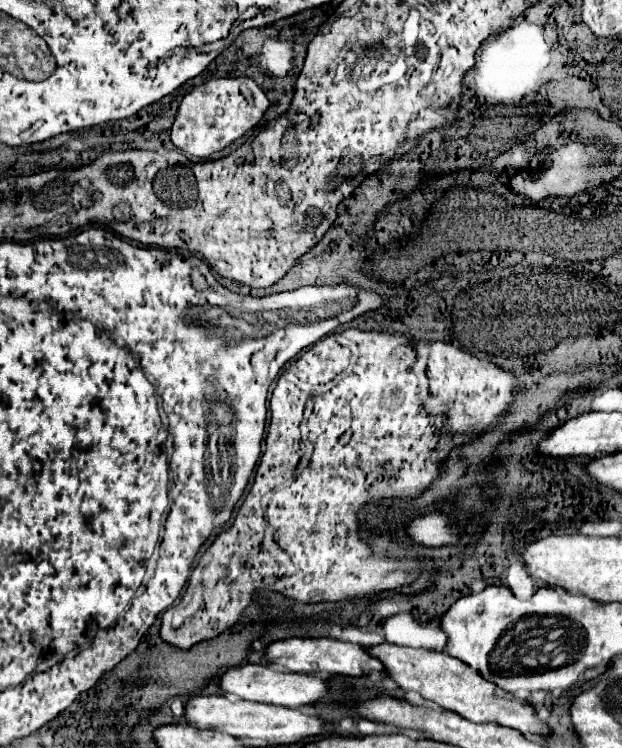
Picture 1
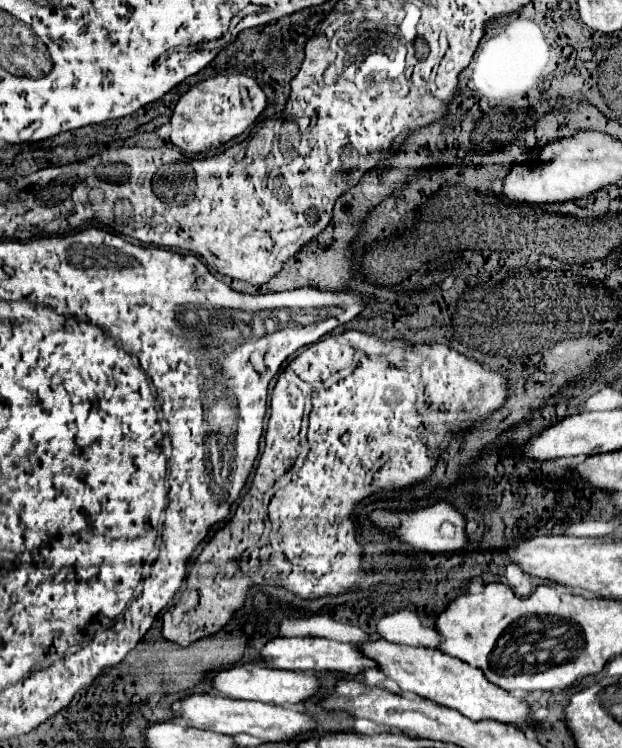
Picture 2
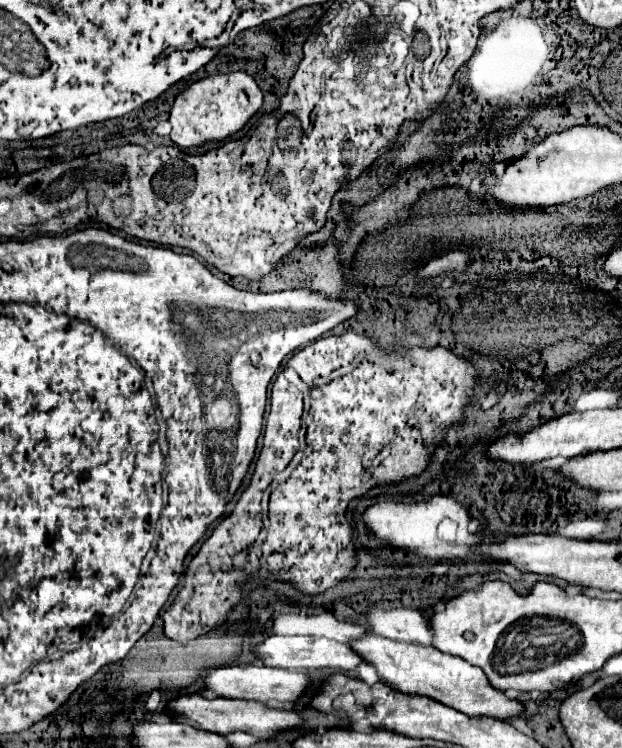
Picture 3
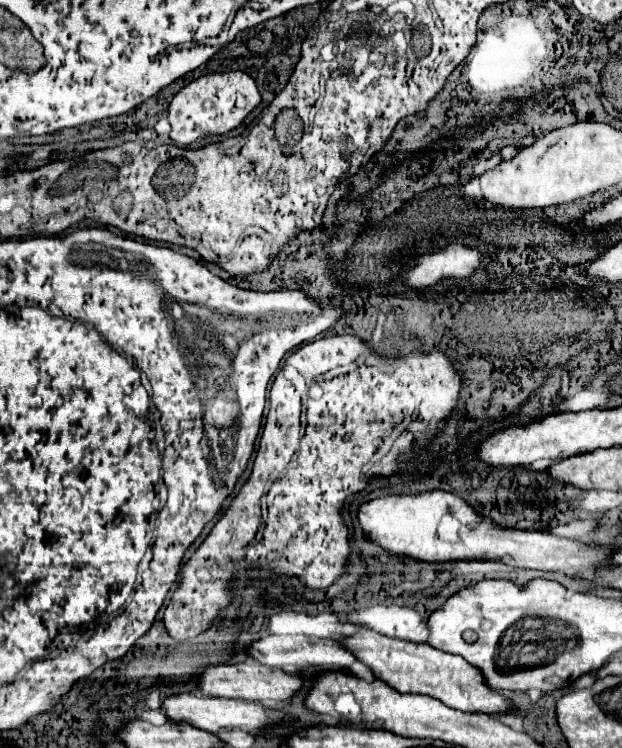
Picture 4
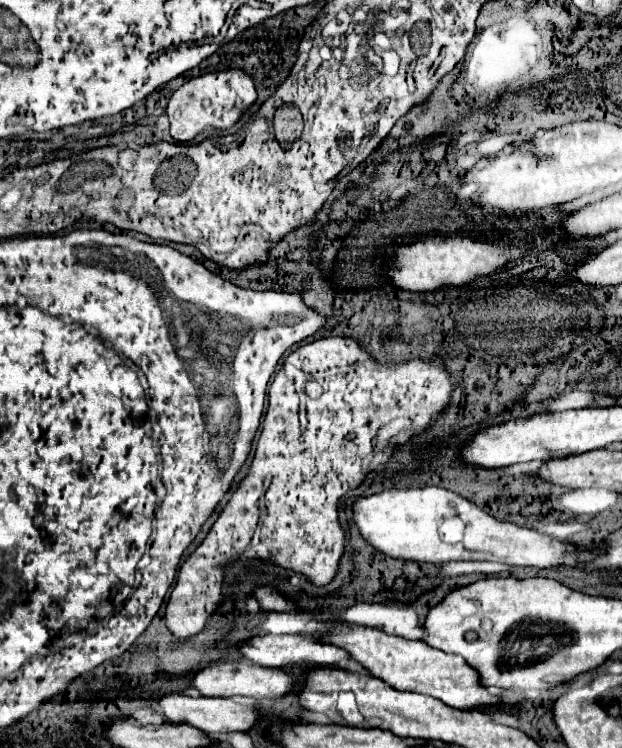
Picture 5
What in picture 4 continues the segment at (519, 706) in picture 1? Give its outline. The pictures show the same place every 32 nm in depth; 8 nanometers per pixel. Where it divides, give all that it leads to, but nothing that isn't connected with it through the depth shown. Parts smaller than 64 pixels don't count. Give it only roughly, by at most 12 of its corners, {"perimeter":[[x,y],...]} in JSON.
{"perimeter":[[368,628],[342,644],[398,692],[516,712],[462,656]]}

